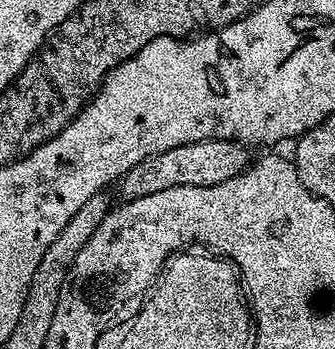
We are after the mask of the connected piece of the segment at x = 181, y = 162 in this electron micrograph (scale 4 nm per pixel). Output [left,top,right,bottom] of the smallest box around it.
[120,139,252,201]

